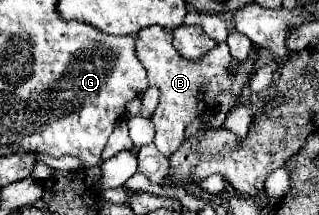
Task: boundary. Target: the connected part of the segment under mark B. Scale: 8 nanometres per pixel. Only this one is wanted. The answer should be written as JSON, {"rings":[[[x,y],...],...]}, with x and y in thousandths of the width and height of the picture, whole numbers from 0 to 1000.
{"rings":[[[458,126],[458,144],[433,144],[426,256],[464,330],[464,386],[495,405],[502,423],[502,479],[476,535],[476,572],[489,591],[483,674],[508,721],[530,730],[571,674],[583,591],[608,553],[621,553],[646,507],[677,507],[677,442],[721,423],[752,479],[759,423],[796,340],[796,293],[809,284],[809,219],[796,209],[784,228],[784,256],[765,293],[740,284],[715,247],[708,200],[690,200],[677,228],[652,237],[621,284],[602,284],[558,256],[558,237],[539,209],[539,144],[520,144],[508,126]]]}

